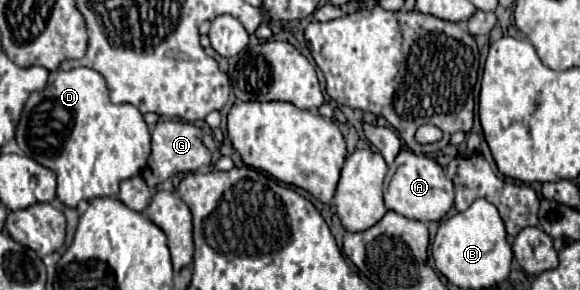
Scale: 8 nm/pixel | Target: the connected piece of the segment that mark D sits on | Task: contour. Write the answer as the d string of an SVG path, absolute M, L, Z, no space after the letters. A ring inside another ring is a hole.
M88 67L70 71L56 69L50 73L48 87L42 93L32 93L24 105L16 143L28 157L56 173L56 198L64 207L76 207L82 199L88 201L92 197L116 197L120 183L136 177L146 167L150 155L150 131L142 113L132 105L112 103L104 77Z

